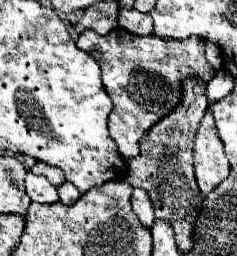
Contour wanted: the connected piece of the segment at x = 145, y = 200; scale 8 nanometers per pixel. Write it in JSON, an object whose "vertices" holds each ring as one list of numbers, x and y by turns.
{"vertices":[[134,189,134,193,132,193,132,209,138,215,138,219,142,221,142,225,152,227,154,209,152,209,150,197,148,197,148,193,144,193,144,189]]}

